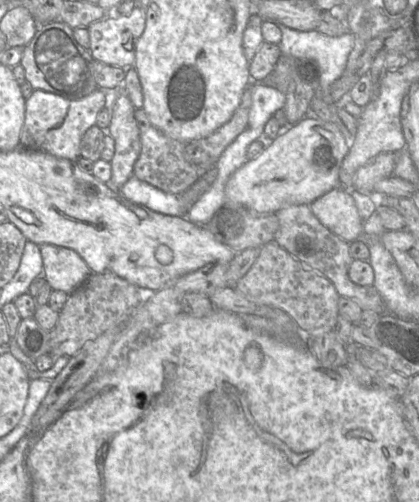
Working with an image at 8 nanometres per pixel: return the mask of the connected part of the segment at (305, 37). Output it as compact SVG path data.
M276 20L268 21L276 24L281 30L282 38L278 44L281 55L290 56L294 59L307 59L316 63L319 71L318 95L324 98L330 85L344 74L348 55L355 43L352 33L347 32L338 37L330 37L316 30L297 31L284 26Z

